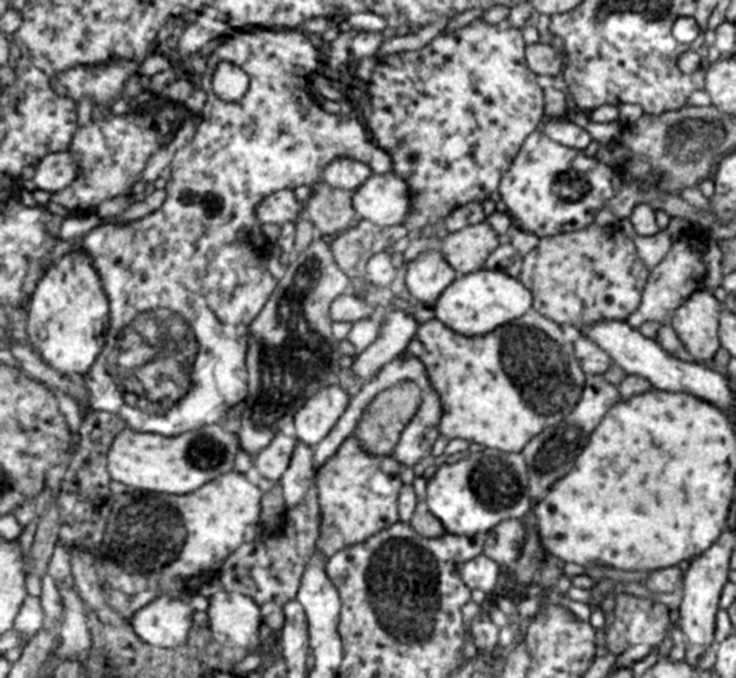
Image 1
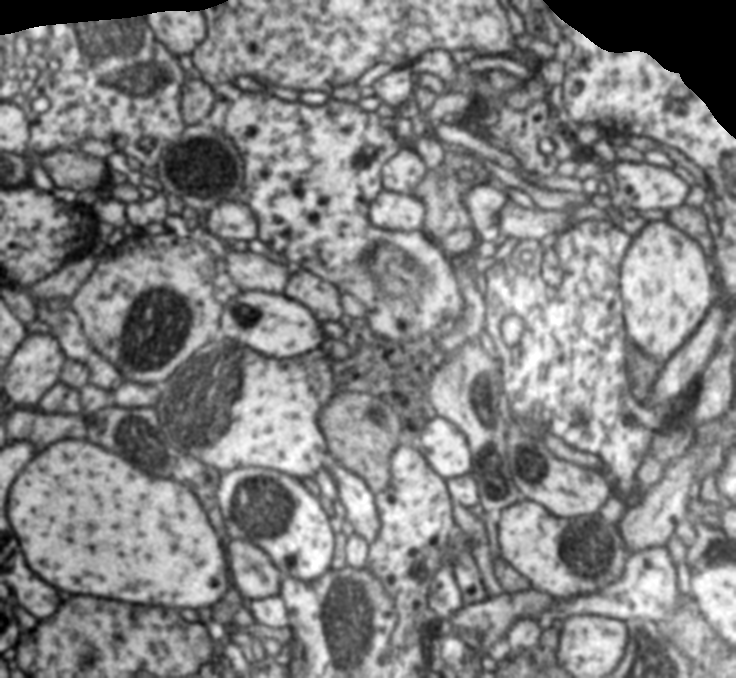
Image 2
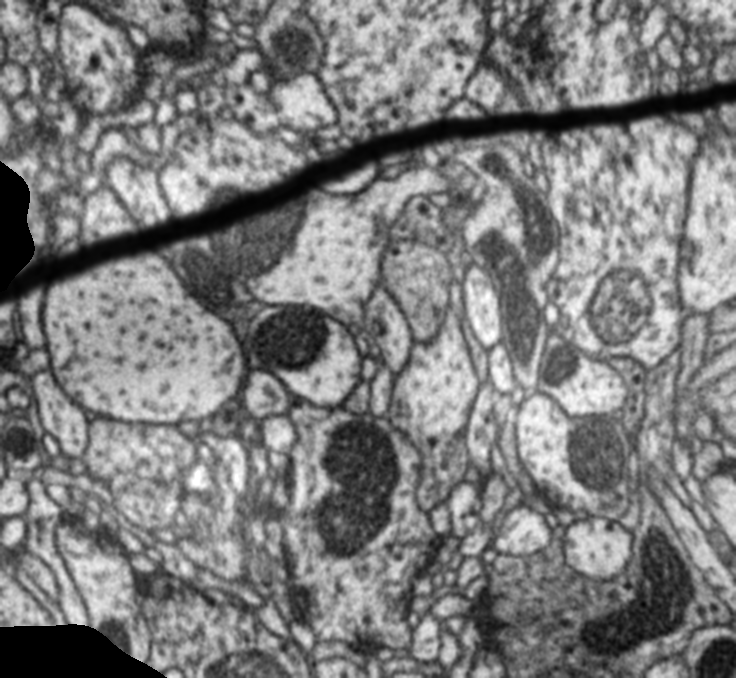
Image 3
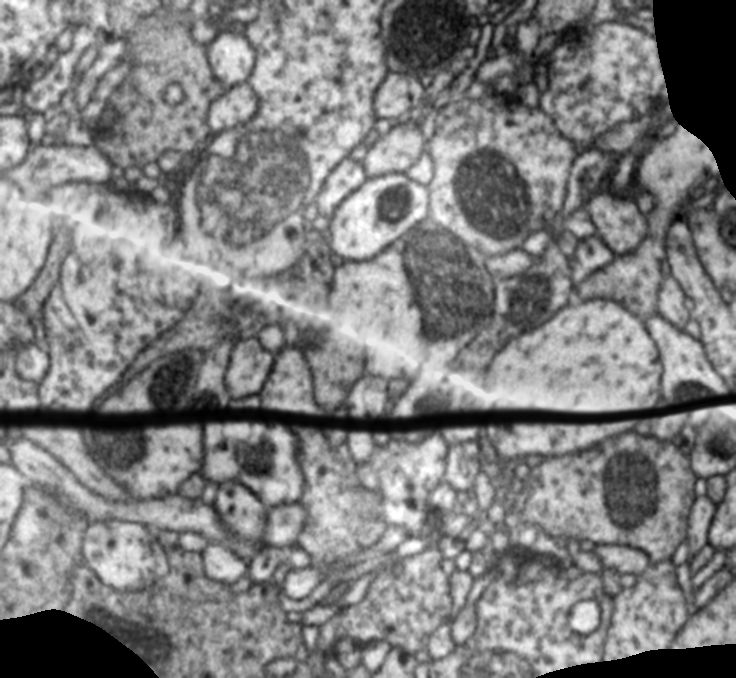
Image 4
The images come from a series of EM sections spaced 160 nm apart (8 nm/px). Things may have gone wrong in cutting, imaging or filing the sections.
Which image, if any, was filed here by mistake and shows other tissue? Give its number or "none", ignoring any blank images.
none

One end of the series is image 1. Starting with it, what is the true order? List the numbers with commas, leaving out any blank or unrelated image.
1, 3, 2, 4

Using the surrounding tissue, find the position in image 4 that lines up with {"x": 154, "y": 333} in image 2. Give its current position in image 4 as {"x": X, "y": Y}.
{"x": 496, "y": 201}

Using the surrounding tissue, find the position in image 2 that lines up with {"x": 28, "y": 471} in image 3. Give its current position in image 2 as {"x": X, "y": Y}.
{"x": 5, "y": 657}

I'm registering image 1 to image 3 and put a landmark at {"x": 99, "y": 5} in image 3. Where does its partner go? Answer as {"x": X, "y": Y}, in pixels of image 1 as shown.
{"x": 725, "y": 144}

